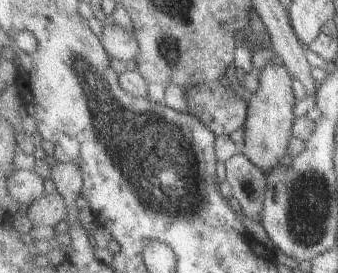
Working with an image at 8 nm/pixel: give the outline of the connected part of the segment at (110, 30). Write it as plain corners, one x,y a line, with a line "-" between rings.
111,22
106,23
102,36
103,44
113,58
121,58
130,62
136,60
141,52
136,30
123,27
120,22
117,25

